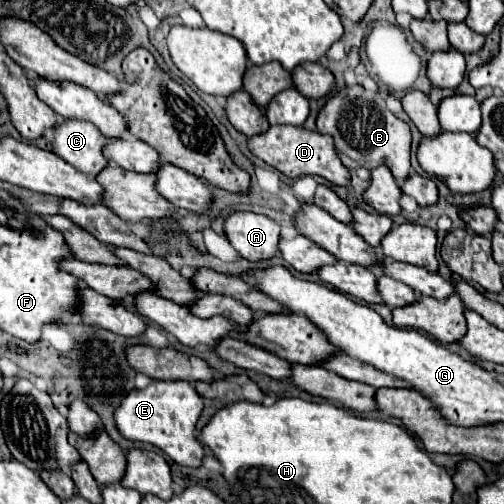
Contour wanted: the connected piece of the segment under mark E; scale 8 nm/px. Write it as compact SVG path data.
M183 380L175 382L151 382L143 390L131 390L123 396L121 406L115 410L115 426L127 440L147 442L161 448L171 460L181 466L197 468L203 458L203 446L195 436L195 424L203 410L203 398L195 392L195 386Z

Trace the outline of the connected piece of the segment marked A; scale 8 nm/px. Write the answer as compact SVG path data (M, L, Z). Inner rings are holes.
M231 212L223 228L231 246L247 260L271 258L277 252L281 226L263 214Z

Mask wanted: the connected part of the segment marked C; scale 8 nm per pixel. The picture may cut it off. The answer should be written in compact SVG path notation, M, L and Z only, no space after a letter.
M67 118L53 128L53 152L83 174L95 176L107 166L101 154L105 142L107 138L87 120Z

